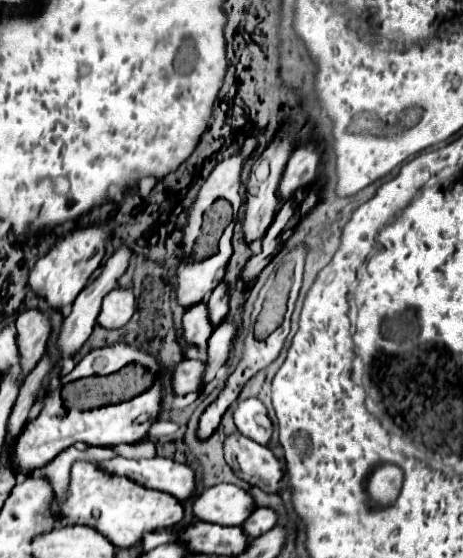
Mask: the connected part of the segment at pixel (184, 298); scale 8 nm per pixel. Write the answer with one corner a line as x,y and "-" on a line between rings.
234,221
224,231
216,255
200,263
186,263
186,267
176,269
176,301
180,307
186,309
188,305
196,305
196,301
204,301
214,291
214,287
218,285
218,269
222,269
232,257
232,229

